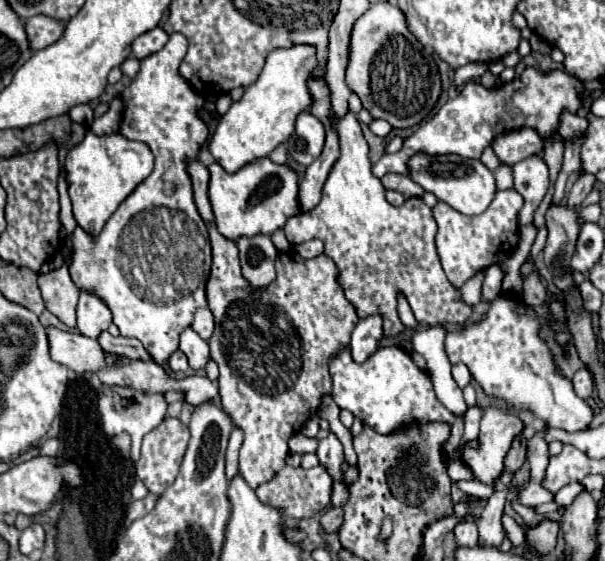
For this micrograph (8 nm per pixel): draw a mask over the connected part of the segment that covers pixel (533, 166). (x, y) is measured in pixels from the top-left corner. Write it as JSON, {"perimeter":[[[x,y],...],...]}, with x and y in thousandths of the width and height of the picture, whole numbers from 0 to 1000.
{"perimeter":[[[879,278],[850,292],[850,335],[863,346],[866,367],[856,381],[860,403],[879,399],[879,381],[906,339],[906,299],[899,285]]]}

